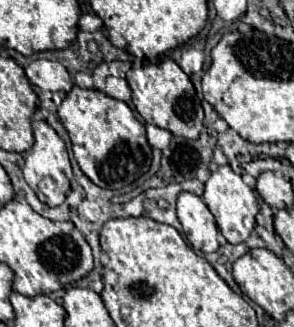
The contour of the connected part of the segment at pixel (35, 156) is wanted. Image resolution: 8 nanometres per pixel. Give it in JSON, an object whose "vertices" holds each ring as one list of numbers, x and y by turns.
{"vertices":[[42,120,32,122,32,132,34,132,34,146,26,154,26,164,22,168,24,180,34,190,34,194,38,196,40,202,44,202,46,206,60,206,64,202,64,198,66,198,66,192,70,190,70,178,72,178,70,176,72,166,70,166,70,158,68,158,68,152,66,152,66,144]]}

